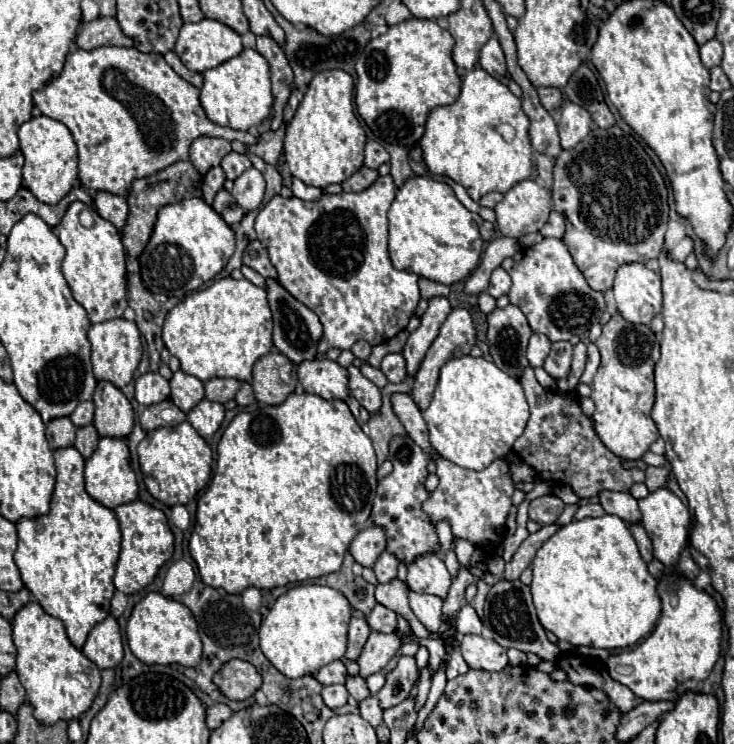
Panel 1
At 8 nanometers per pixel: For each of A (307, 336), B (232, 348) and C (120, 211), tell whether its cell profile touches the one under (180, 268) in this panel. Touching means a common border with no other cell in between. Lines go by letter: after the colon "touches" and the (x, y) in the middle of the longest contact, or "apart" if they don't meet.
A: apart
B: touches (196, 289)
C: apart

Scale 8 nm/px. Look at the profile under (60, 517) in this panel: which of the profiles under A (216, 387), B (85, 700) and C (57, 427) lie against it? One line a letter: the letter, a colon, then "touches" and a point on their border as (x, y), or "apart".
A: apart
B: touches (62, 624)
C: touches (63, 448)

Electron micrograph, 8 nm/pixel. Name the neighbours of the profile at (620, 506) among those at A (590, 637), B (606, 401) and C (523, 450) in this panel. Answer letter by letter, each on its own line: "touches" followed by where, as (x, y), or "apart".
A: touches (618, 518)
B: apart
C: touches (611, 491)

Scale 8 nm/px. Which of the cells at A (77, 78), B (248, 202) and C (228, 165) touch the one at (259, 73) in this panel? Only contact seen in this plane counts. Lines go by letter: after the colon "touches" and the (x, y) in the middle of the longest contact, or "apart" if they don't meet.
A: touches (216, 122)
B: apart
C: apart

